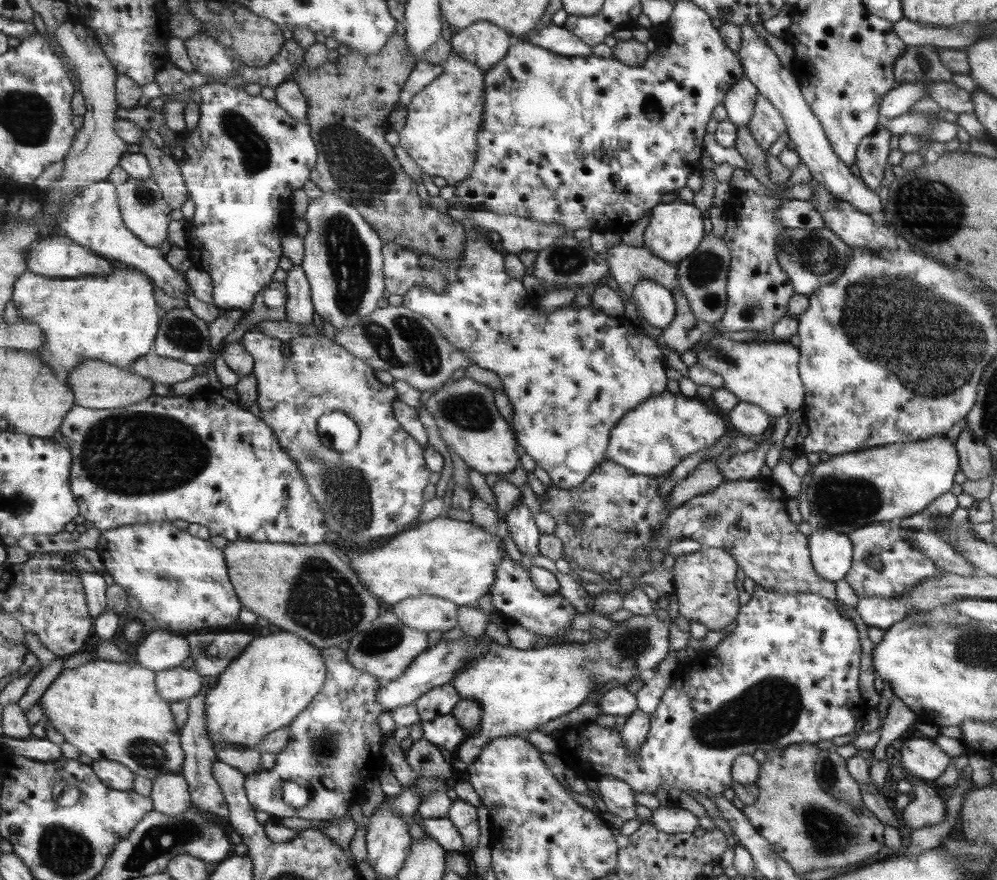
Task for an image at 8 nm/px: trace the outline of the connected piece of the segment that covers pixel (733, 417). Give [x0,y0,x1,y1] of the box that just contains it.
[727,401,769,438]

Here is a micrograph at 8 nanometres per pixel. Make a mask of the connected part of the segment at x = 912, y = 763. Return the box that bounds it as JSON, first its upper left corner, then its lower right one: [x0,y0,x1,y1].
[899,737,950,783]

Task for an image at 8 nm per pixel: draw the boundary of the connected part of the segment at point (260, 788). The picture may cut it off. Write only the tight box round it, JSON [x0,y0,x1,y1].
[246,645,385,821]

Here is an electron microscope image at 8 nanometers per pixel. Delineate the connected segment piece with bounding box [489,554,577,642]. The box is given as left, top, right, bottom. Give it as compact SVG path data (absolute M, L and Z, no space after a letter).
M507 554L502 556L495 568L495 582L490 584L489 594L498 616L514 620L521 628L543 638L543 642L563 636L567 632L569 622L577 616L577 611L558 592L544 593L533 586L528 565L525 562L517 564Z

